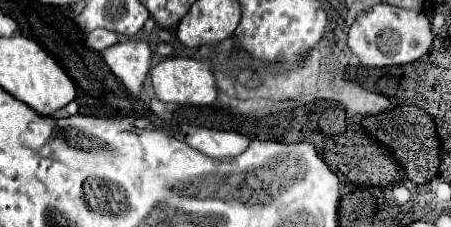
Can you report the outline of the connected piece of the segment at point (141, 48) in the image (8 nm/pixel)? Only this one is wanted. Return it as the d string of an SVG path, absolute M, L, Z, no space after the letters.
M119 41L117 45L105 49L105 63L115 77L121 81L131 97L139 97L143 81L151 67L151 49L147 41Z

